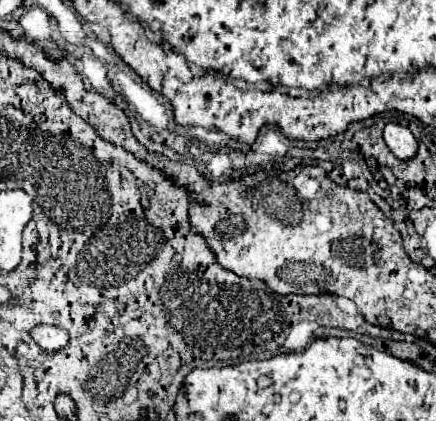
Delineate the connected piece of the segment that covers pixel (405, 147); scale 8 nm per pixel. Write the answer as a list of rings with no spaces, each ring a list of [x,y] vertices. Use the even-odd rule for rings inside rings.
[[[388,123],[384,127],[384,141],[388,145],[388,149],[402,161],[412,159],[416,155],[418,149],[418,141],[414,139],[412,131],[398,125],[398,123]]]

